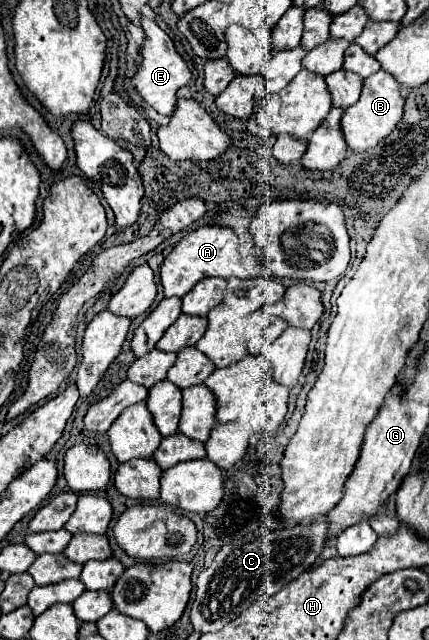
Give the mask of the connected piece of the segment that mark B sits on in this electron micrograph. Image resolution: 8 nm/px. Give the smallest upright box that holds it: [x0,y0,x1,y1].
[340,69,404,153]

